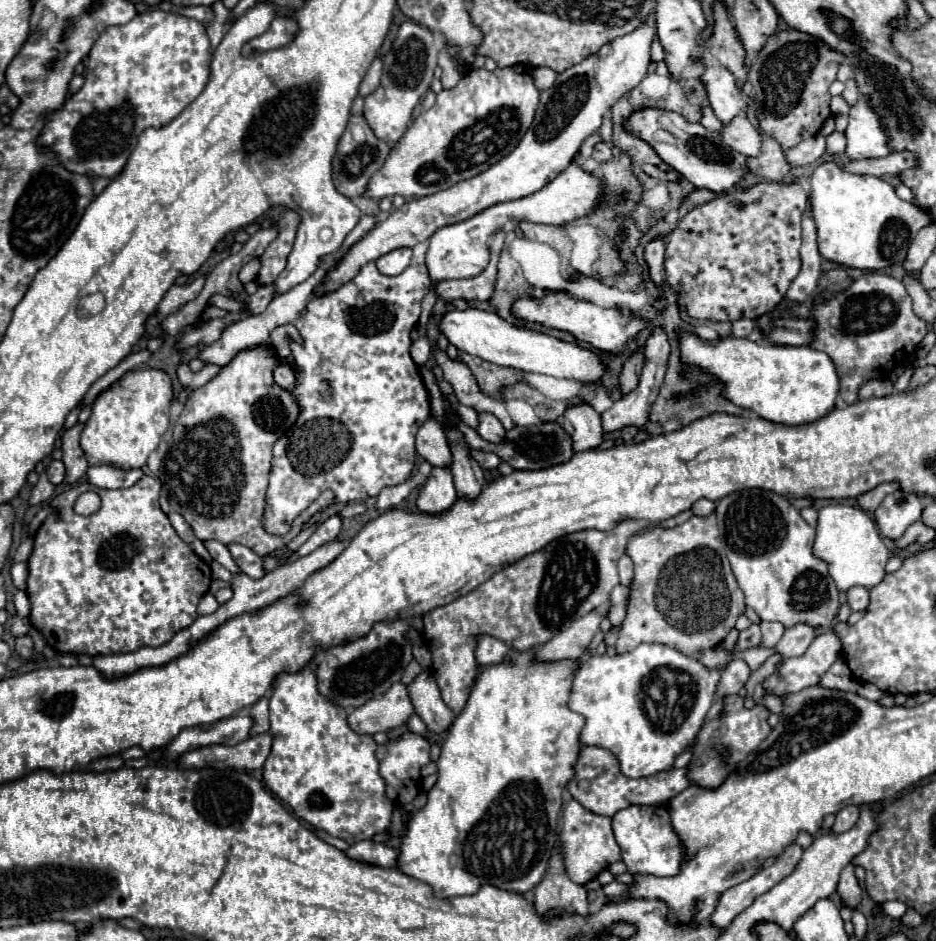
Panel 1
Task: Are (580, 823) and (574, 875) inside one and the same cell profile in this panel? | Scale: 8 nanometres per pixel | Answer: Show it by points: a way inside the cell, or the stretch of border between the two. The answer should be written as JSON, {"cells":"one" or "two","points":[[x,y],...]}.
{"cells":"one","points":[[574,845]]}

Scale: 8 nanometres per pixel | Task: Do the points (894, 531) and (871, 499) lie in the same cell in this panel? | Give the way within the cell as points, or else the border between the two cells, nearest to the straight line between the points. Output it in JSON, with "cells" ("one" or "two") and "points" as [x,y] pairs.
{"cells":"two","points":[[872,514],[877,510],[877,507],[883,502],[883,499],[887,495],[889,495],[889,493],[894,493],[895,491],[898,491],[901,488]]}

